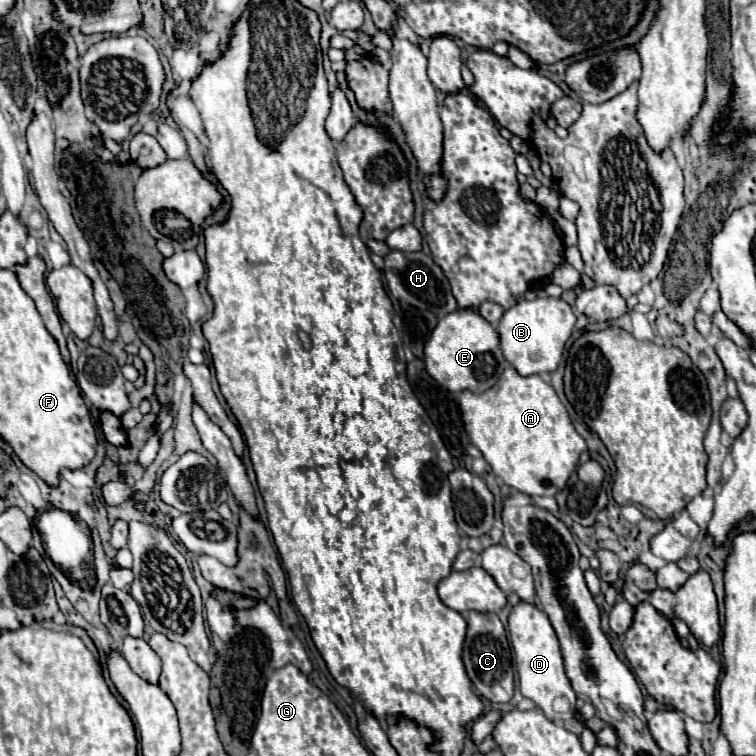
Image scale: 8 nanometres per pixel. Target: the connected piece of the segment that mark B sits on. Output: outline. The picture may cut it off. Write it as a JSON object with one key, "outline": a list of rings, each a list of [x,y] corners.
{"outline":[[[536,298],[520,300],[516,306],[508,308],[496,328],[500,336],[500,350],[504,358],[516,368],[520,376],[554,372],[562,360],[566,340],[576,324],[574,310],[560,298]]]}

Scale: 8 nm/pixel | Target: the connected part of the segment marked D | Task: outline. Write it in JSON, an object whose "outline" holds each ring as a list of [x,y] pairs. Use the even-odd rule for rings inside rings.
{"outline":[[[520,600],[508,616],[509,639],[516,656],[516,668],[520,678],[522,696],[536,702],[552,722],[566,722],[576,714],[576,694],[564,672],[564,662],[558,646],[556,632],[546,616],[532,602]]]}

